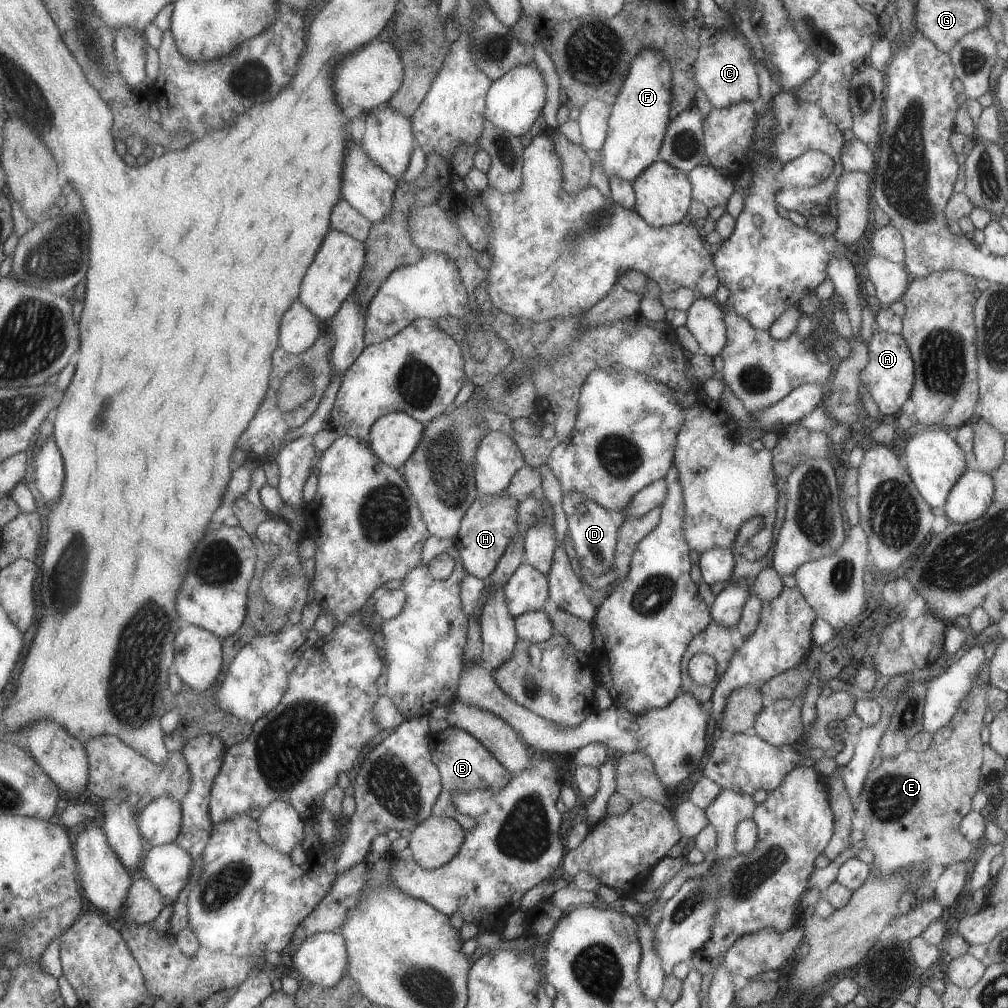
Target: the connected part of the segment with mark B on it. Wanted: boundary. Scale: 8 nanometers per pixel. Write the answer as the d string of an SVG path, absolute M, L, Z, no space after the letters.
M449 726L439 733L432 734L430 740L434 762L438 764L443 782L442 794L438 802L435 802L434 815L455 818L465 831L473 830L477 826L475 824L477 820L456 810L453 798L455 790L469 791L475 788L501 790L513 780L511 772L471 732Z

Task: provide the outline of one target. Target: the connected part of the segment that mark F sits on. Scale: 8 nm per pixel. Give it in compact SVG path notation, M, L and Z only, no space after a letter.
M643 48L629 66L626 81L611 105L605 142L599 150L599 164L607 180L621 178L632 183L653 162L661 147L671 107L671 70L659 50Z

